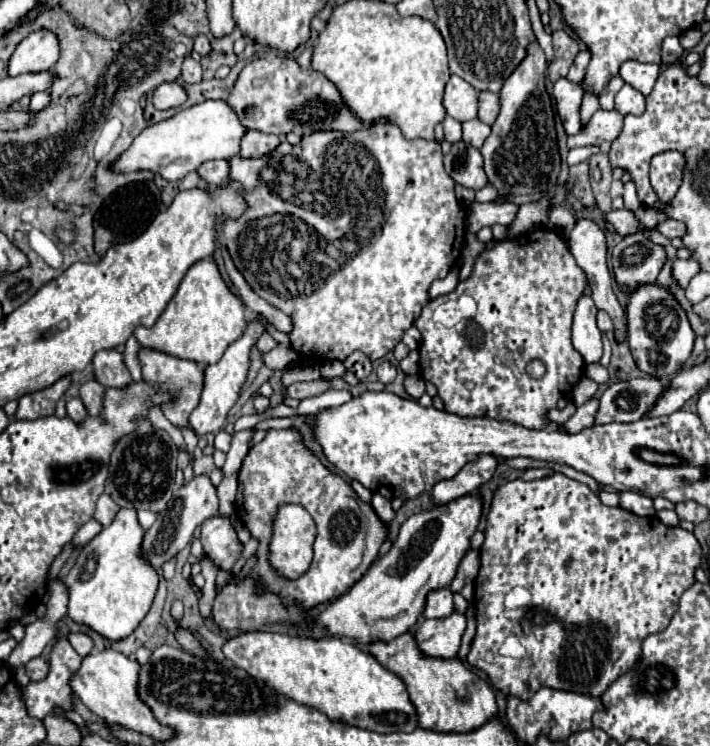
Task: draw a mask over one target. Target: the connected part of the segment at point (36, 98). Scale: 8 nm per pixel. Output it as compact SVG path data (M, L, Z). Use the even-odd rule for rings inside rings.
M46 91L34 93L34 95L30 97L30 109L32 109L32 111L42 111L48 103L50 103L50 95L48 95Z

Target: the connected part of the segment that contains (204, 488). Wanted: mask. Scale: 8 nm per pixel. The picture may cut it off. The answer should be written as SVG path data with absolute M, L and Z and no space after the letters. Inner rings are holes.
M206 475L194 477L174 493L170 505L166 505L162 513L158 513L154 525L146 531L142 539L142 559L156 571L160 571L166 561L170 561L178 551L182 551L192 541L196 527L200 527L206 519L214 517L216 513L218 513L218 497L214 485Z

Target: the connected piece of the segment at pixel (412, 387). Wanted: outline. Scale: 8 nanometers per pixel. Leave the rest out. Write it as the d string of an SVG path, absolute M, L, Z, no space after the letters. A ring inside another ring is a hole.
M408 375L404 379L404 387L406 387L406 393L414 399L420 399L420 395L424 393L424 379L420 375Z

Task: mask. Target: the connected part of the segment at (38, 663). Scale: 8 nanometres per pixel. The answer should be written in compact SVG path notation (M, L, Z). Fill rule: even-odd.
M36 657L36 659L28 661L26 673L32 681L42 681L48 675L48 661L44 661L42 657Z

